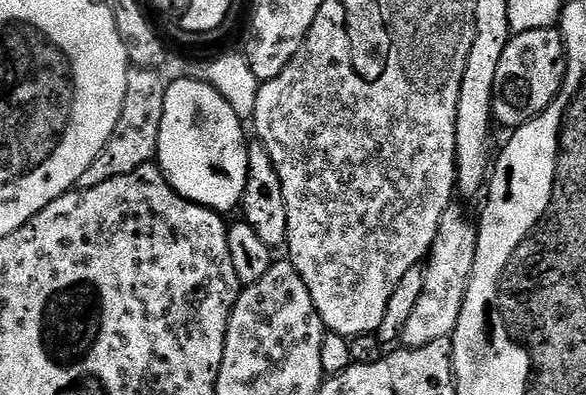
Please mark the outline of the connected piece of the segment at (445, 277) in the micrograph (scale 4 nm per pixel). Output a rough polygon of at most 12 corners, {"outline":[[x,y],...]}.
{"outline":[[459,205],[439,219],[400,344],[452,338],[477,250]]}

